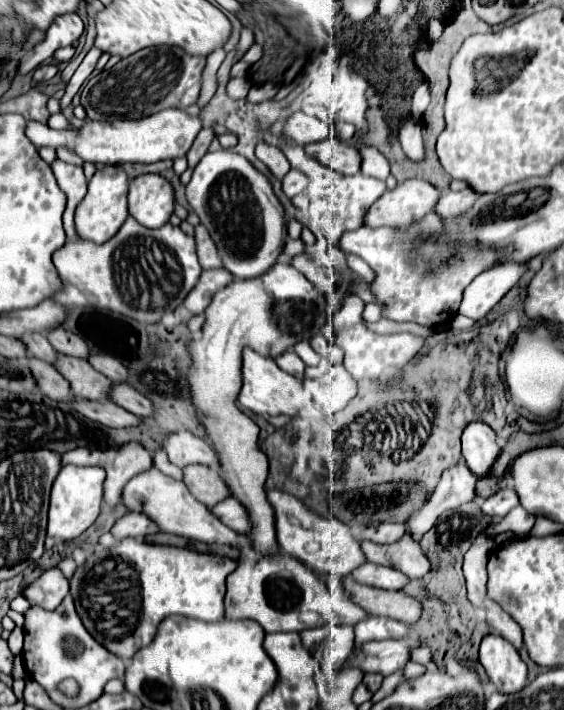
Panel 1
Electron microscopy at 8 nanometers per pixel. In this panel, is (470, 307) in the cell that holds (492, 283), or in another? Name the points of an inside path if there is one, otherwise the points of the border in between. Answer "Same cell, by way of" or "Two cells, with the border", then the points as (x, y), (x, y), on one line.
Same cell, by way of (481, 293)

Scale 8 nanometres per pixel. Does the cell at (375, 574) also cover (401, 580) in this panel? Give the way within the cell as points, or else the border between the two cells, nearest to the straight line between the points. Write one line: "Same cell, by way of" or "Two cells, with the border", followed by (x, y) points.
Same cell, by way of (388, 576)

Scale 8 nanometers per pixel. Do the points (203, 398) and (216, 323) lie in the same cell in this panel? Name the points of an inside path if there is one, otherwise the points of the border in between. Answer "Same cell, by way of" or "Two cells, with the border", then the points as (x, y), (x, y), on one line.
Same cell, by way of (218, 353)

